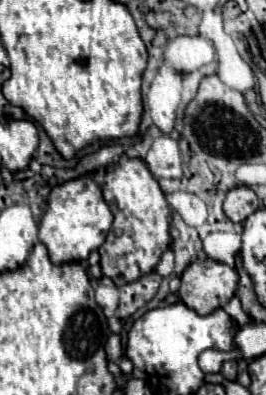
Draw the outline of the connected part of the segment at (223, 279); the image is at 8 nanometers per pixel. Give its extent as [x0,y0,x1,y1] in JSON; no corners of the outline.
[179,258,239,316]

